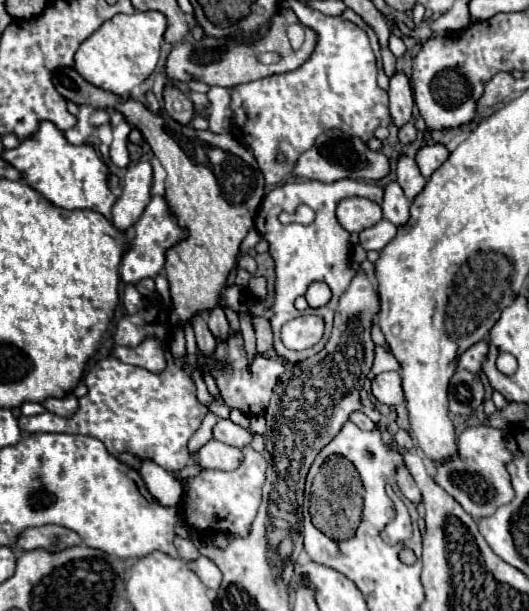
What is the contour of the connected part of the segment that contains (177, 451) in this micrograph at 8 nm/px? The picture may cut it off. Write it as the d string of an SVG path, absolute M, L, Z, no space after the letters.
M110 356L100 360L89 376L85 376L85 386L89 392L79 400L79 410L71 418L61 418L53 412L21 416L19 428L31 434L65 432L93 436L101 440L113 456L129 452L141 460L153 460L175 476L189 464L187 442L201 426L207 408L195 400L195 384L187 362L183 368L177 368L169 356L165 372L153 374L137 366L127 366L125 362Z

